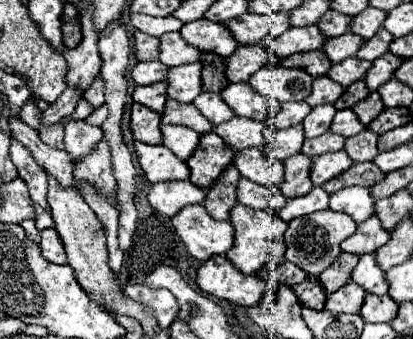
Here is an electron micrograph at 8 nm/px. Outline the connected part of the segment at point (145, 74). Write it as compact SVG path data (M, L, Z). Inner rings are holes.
M148 61L148 63L136 63L130 71L136 85L152 85L158 81L164 81L168 73L168 67L160 61Z

